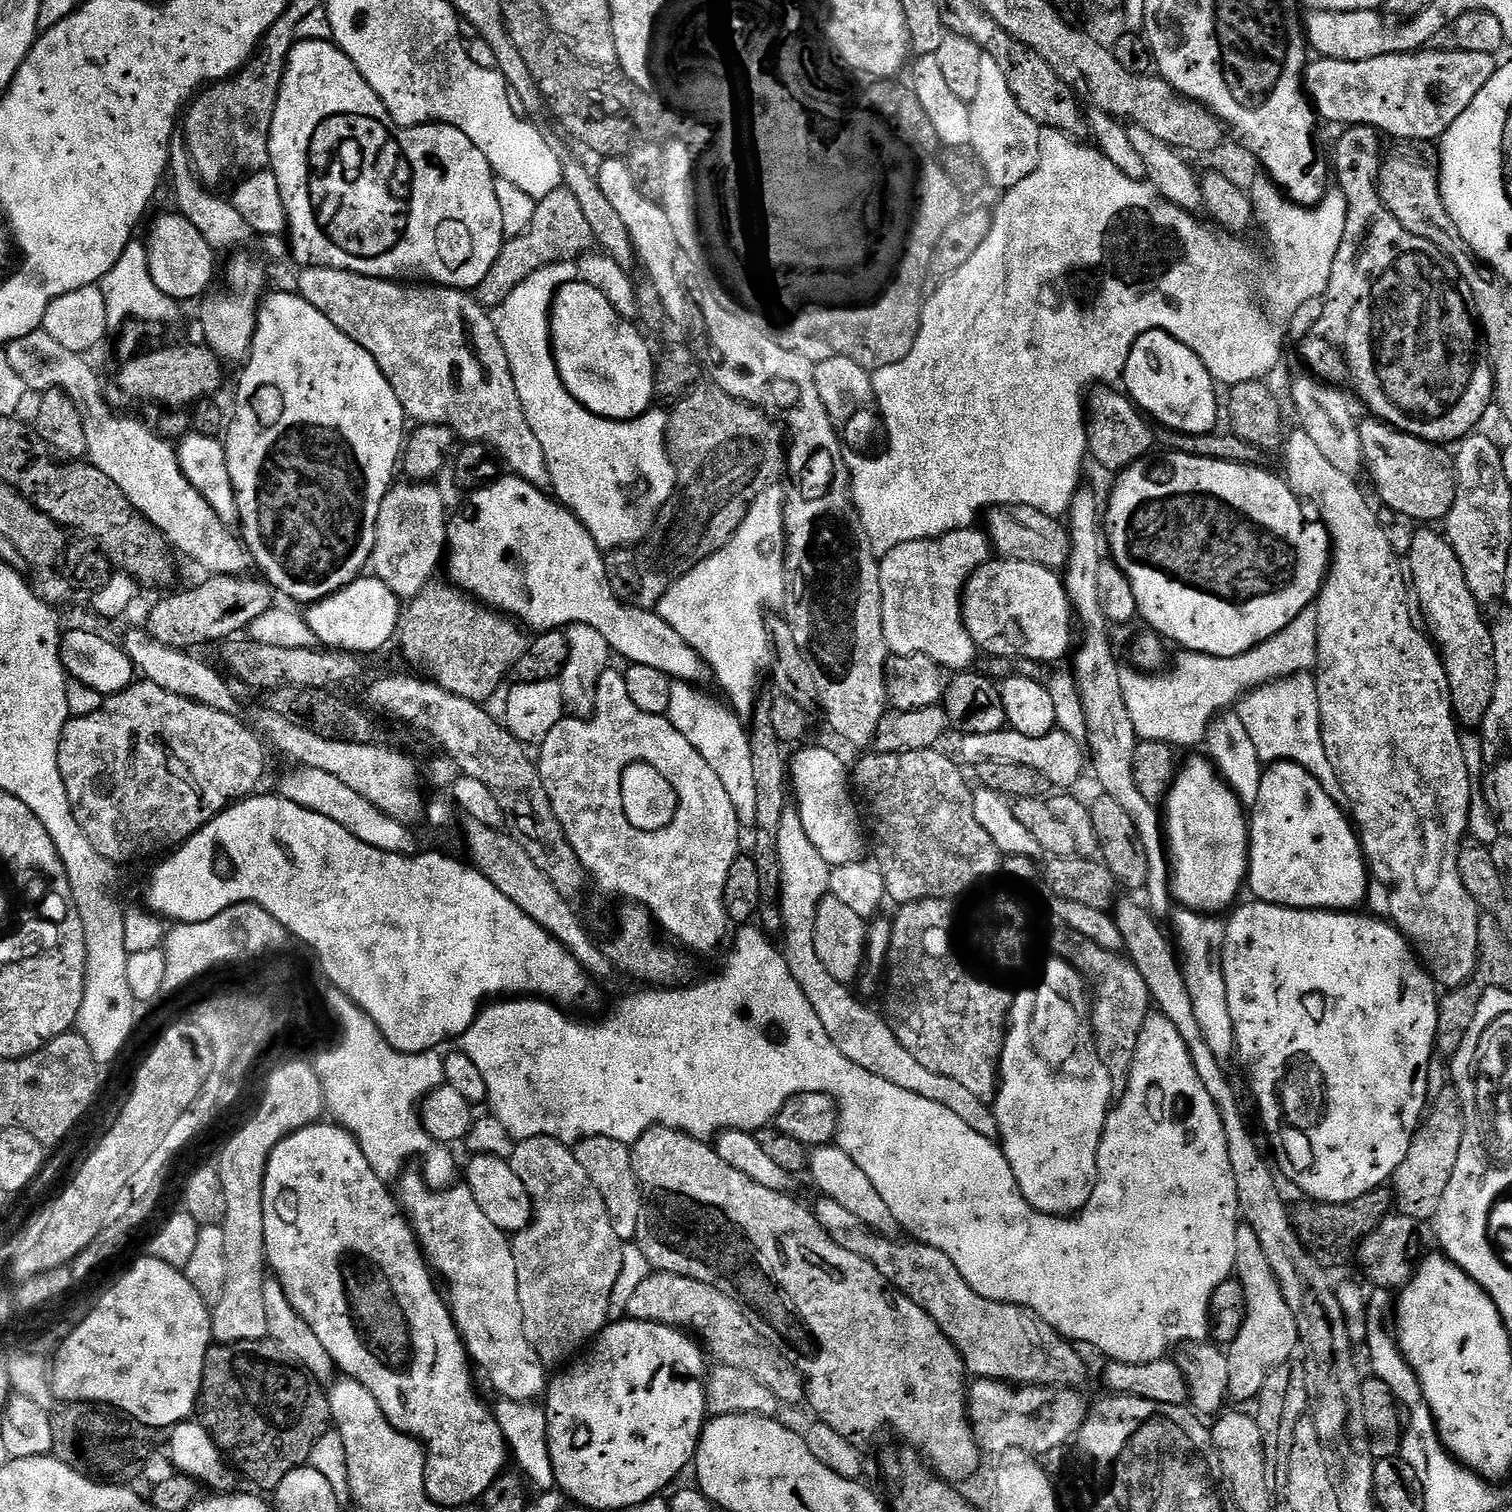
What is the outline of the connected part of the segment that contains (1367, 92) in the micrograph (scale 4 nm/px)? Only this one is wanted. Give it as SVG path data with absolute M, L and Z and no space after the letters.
M1459 50L1432 51L1399 52L1389 56L1366 58L1362 62L1316 58L1307 65L1302 84L1321 121L1329 120L1332 124L1340 124L1339 126L1366 124L1385 137L1397 136L1400 140L1436 142L1455 122L1458 114L1462 114L1462 110L1466 110L1466 106L1474 102L1478 90L1482 90L1482 86L1490 82L1490 78L1496 73L1498 60L1493 54L1474 54Z

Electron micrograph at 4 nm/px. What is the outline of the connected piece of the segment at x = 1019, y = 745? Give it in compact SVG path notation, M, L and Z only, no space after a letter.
M1009 728L990 734L965 735L958 748L959 759L965 764L979 766L983 763L999 763L1029 766L1045 774L1048 781L1058 790L1070 790L1086 770L1086 752L1081 741L1057 729L1042 738L1027 738Z

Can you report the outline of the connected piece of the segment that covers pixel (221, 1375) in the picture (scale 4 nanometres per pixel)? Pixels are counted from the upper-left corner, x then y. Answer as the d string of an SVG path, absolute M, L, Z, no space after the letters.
M267 1339L238 1341L236 1344L217 1343L209 1348L196 1412L198 1423L208 1431L210 1438L214 1438L231 1467L241 1477L244 1475L253 1484L253 1489L264 1494L272 1494L286 1474L308 1464L314 1442L330 1431L332 1424L332 1411L325 1389L304 1369L290 1363Z

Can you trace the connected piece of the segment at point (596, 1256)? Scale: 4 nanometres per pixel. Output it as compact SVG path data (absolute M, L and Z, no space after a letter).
M545 1136L526 1138L515 1145L510 1163L532 1200L532 1223L515 1233L510 1240L518 1278L518 1302L522 1306L524 1337L545 1366L563 1365L571 1361L585 1345L595 1341L609 1323L607 1311L610 1310L610 1296L614 1282L621 1273L622 1241L614 1234L606 1202L602 1202L586 1170L578 1166L578 1158L569 1145L559 1144L554 1138Z

